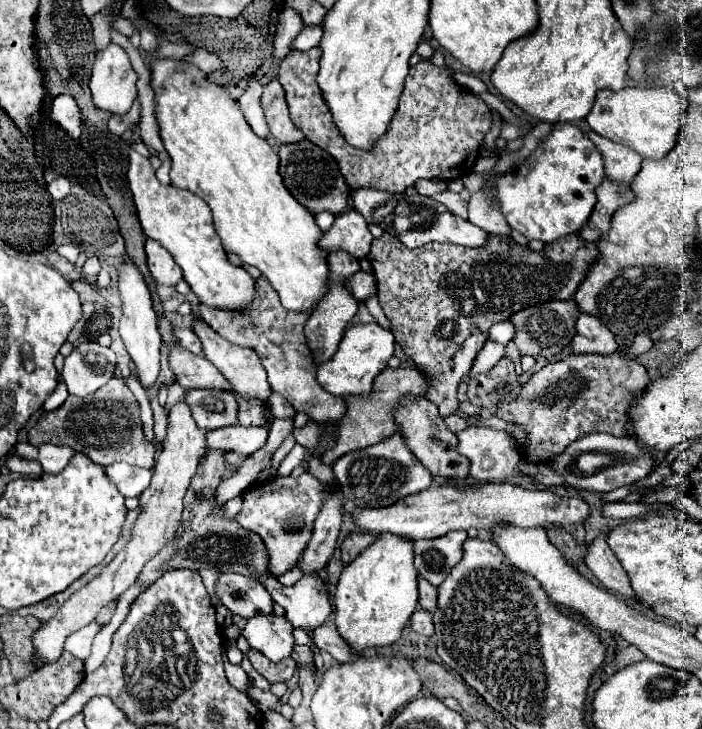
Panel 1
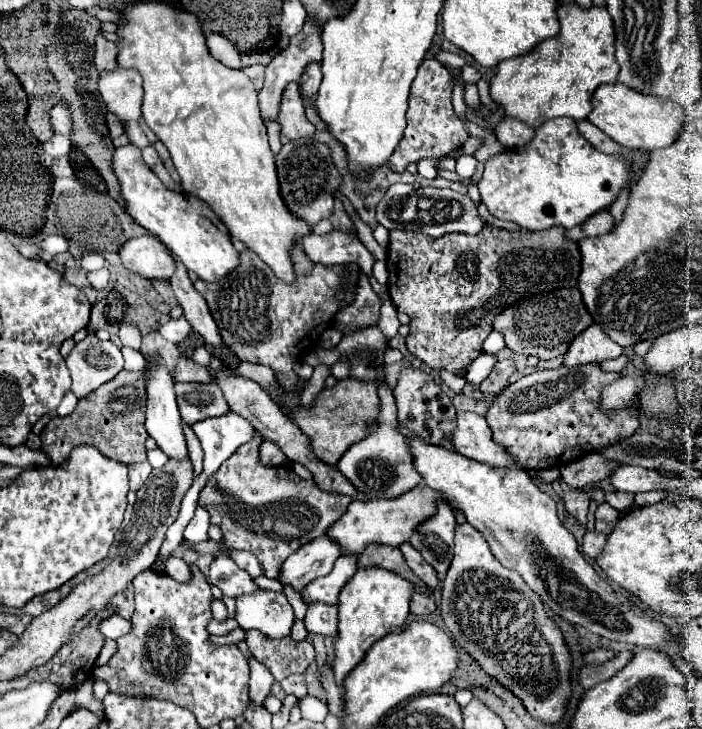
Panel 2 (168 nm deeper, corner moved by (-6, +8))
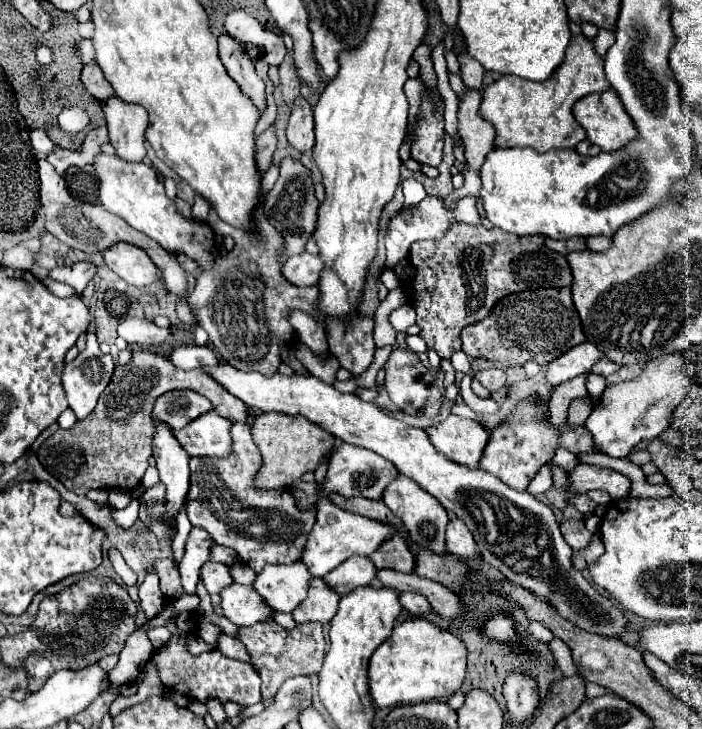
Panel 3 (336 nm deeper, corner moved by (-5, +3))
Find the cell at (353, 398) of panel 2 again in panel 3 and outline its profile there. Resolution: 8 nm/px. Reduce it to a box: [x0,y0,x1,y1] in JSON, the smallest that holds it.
[253,412,335,488]

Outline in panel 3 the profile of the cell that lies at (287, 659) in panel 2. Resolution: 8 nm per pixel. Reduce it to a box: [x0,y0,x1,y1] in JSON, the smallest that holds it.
[239,622,325,700]

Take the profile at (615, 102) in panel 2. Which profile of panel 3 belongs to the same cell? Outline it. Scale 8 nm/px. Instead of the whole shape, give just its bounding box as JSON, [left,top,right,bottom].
[573,90,637,152]

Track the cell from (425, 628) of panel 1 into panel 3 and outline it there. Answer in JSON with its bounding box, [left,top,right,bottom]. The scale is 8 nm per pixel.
[399,592,431,616]

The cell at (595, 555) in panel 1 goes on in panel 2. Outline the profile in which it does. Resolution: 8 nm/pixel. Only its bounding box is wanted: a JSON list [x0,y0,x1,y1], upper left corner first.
[582,531,606,559]

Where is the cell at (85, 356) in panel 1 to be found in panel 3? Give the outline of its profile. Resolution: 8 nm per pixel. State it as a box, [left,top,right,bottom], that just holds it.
[63,334,115,420]

